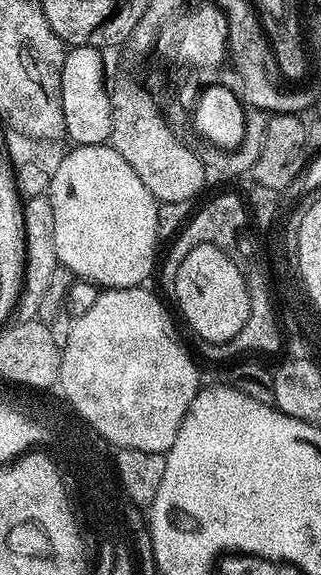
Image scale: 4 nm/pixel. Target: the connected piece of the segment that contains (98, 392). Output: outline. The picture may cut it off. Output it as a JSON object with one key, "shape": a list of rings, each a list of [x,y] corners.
{"shape":[[[148,287],[136,288],[111,288],[102,291],[95,298],[95,304],[81,317],[74,319],[67,342],[61,348],[61,378],[60,391],[65,391],[69,404],[74,408],[76,415],[89,426],[101,440],[110,440],[117,448],[130,448],[131,450],[147,450],[148,452],[166,453],[175,442],[175,434],[179,434],[179,426],[191,406],[191,402],[201,391],[203,381],[197,373],[197,364],[189,357],[189,352],[169,333],[169,316],[161,305],[161,300],[153,292],[148,292]]]}

